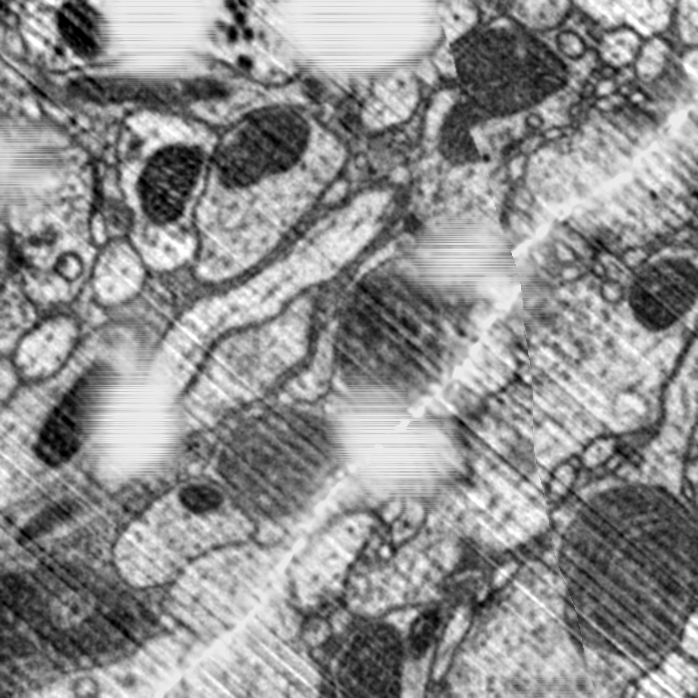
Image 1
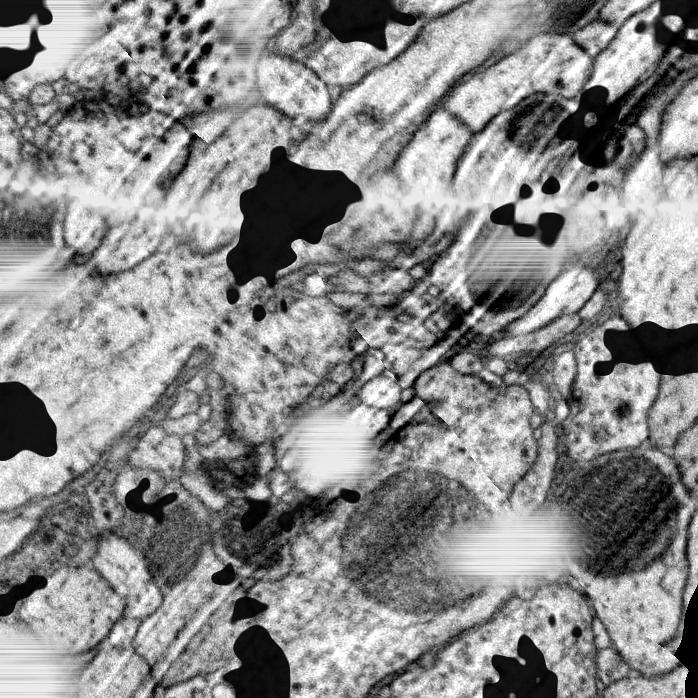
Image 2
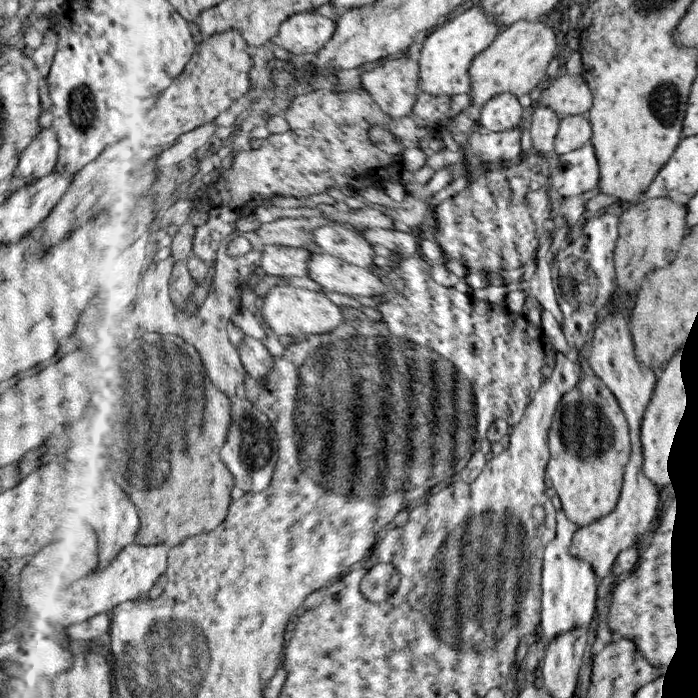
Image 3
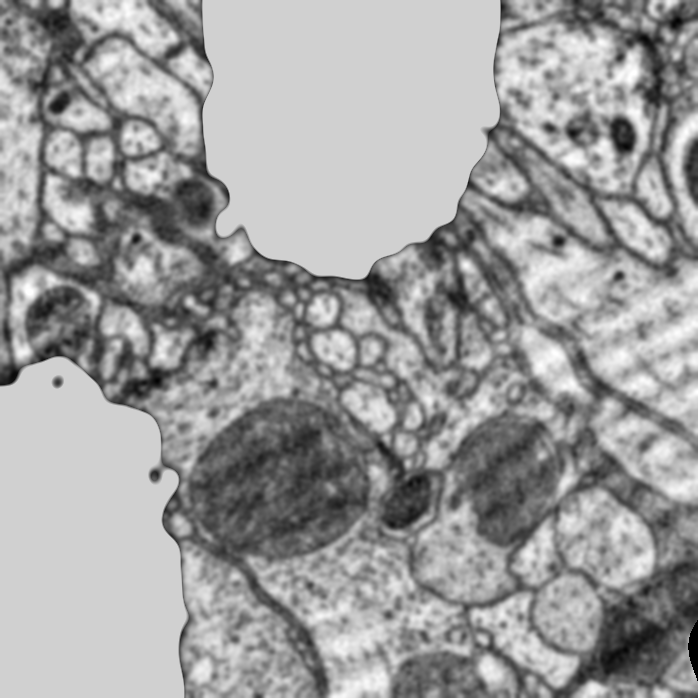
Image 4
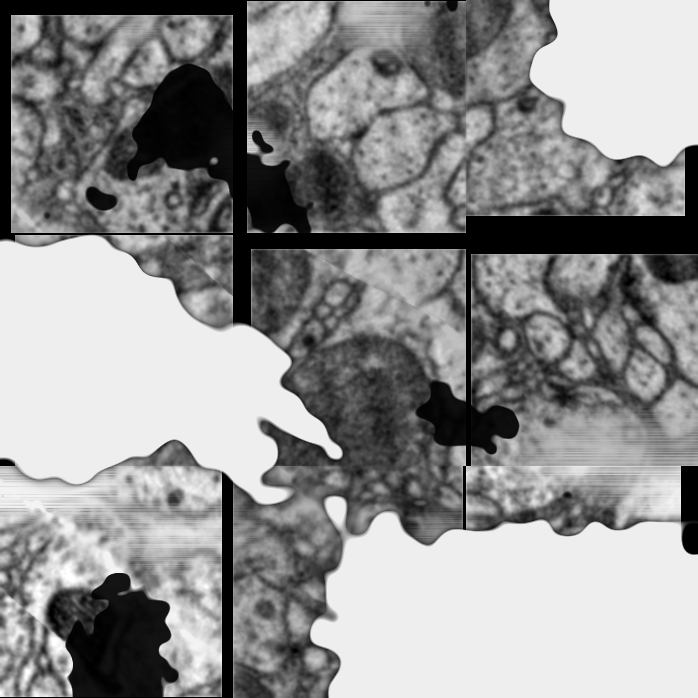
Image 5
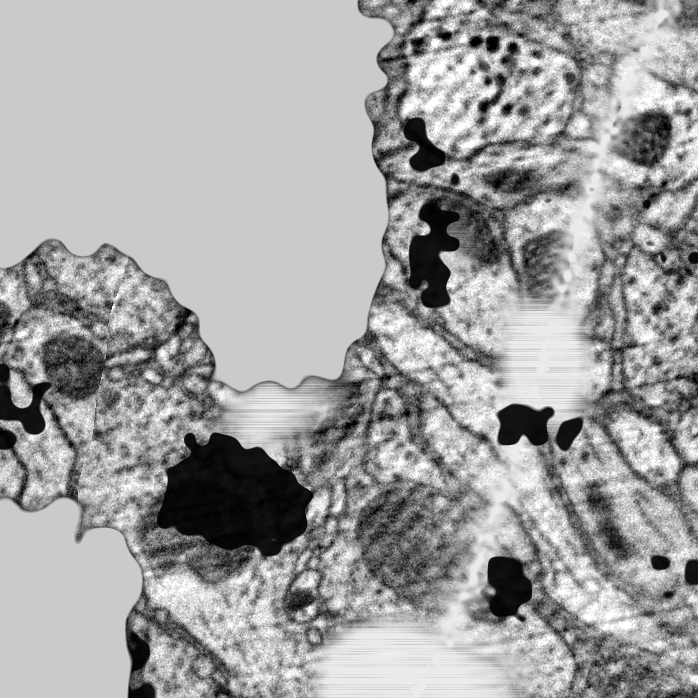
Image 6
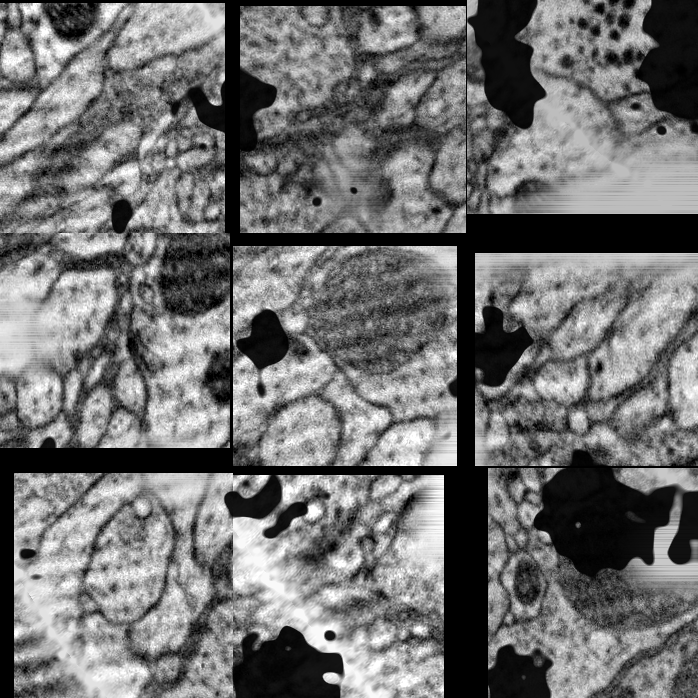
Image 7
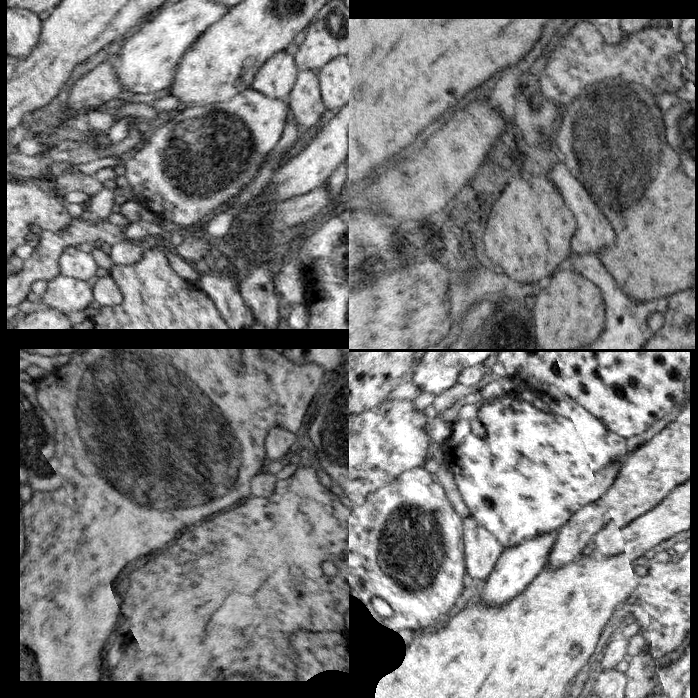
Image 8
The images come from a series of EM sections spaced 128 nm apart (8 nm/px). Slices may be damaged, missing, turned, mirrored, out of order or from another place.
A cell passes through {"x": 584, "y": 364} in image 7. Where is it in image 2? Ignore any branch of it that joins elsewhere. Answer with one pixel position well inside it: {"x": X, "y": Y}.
{"x": 287, "y": 83}

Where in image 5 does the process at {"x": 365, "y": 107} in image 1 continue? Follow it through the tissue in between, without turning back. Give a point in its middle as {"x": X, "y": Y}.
{"x": 111, "y": 59}

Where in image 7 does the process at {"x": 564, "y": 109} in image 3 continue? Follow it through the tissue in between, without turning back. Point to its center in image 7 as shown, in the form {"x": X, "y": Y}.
{"x": 129, "y": 387}

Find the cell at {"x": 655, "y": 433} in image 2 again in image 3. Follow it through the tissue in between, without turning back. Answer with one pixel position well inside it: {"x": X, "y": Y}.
{"x": 649, "y": 231}

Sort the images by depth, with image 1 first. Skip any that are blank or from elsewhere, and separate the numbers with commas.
1, 6, 5, 7, 3, 4, 8, 2

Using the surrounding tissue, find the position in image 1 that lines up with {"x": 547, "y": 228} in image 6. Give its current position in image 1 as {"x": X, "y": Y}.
{"x": 186, "y": 137}

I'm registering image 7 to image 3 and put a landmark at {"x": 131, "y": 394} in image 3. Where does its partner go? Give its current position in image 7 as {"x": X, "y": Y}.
{"x": 349, "y": 299}

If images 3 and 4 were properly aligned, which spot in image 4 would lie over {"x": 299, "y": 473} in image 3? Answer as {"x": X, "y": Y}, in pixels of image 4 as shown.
{"x": 348, "y": 530}

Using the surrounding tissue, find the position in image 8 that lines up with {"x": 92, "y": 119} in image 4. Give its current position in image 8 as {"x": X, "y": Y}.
{"x": 314, "y": 44}

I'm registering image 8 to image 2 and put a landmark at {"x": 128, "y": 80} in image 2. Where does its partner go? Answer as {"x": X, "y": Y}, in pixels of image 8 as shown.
{"x": 550, "y": 377}

